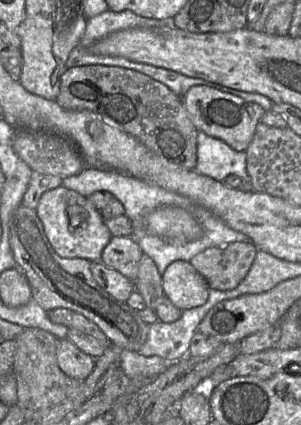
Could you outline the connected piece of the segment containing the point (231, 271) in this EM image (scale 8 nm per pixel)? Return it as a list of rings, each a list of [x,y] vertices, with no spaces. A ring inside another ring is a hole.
[[[234,242],[208,248],[190,263],[206,279],[211,289],[229,291],[248,274],[258,249],[251,242]]]

